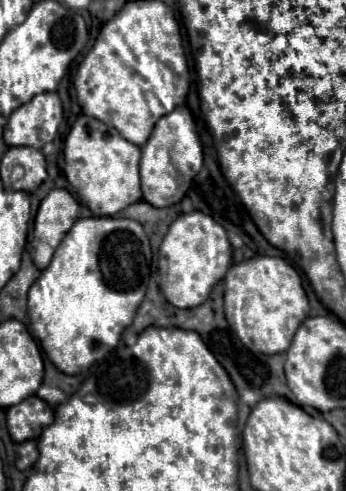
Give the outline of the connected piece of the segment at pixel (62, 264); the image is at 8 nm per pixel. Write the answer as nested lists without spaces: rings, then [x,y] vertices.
[[[82,218],[64,236],[52,262],[28,290],[32,336],[64,374],[80,374],[112,352],[144,300],[150,276],[150,242],[140,222]]]

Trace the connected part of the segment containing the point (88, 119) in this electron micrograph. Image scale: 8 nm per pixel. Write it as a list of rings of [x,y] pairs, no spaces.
[[[80,116],[64,142],[64,174],[80,198],[96,216],[114,216],[126,206],[142,200],[140,192],[140,148],[118,134],[116,128],[92,116]]]

